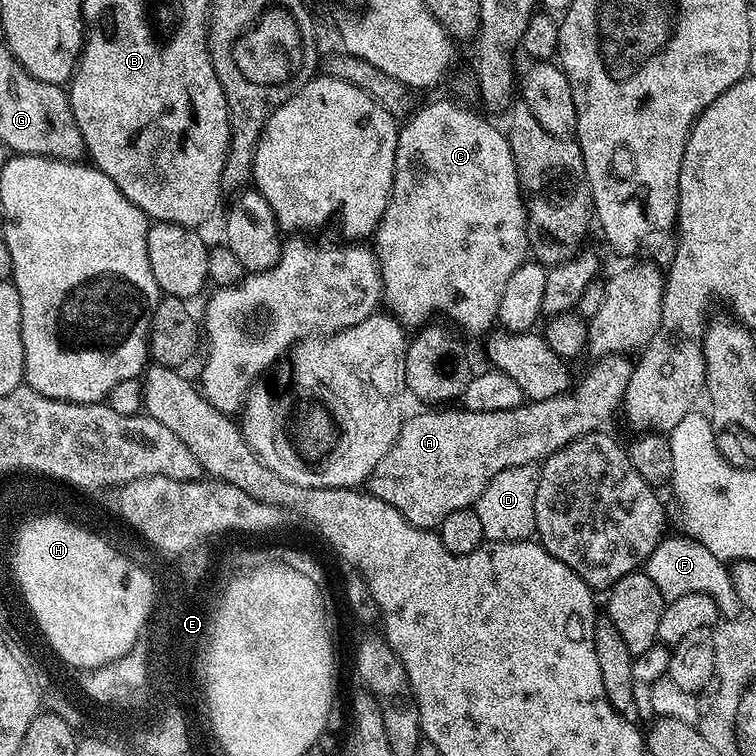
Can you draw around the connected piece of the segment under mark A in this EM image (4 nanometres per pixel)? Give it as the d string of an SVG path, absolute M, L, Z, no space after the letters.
M624 354L605 356L597 359L595 363L593 363L596 365L589 370L584 381L582 381L577 388L575 385L575 387L571 389L570 394L546 398L545 400L525 402L518 408L511 408L510 410L494 410L493 412L474 412L471 410L465 410L465 412L440 412L444 410L428 410L432 412L420 412L417 416L410 417L409 420L407 417L400 425L400 433L394 442L394 446L390 446L390 450L382 459L380 459L378 466L367 481L367 491L371 492L372 495L379 498L382 502L393 504L393 506L406 517L408 523L416 528L435 529L442 522L442 518L446 518L446 514L450 514L454 510L473 507L482 492L486 490L488 480L494 478L499 471L506 470L507 467L522 466L524 463L537 463L543 461L545 457L553 456L558 449L566 447L571 440L577 440L580 436L588 436L591 432L601 431L601 429L605 427L604 423L606 423L615 412L618 412L618 409L621 407L624 399L624 391L628 385L628 377L630 375L630 360L628 364L628 359L629 357Z

